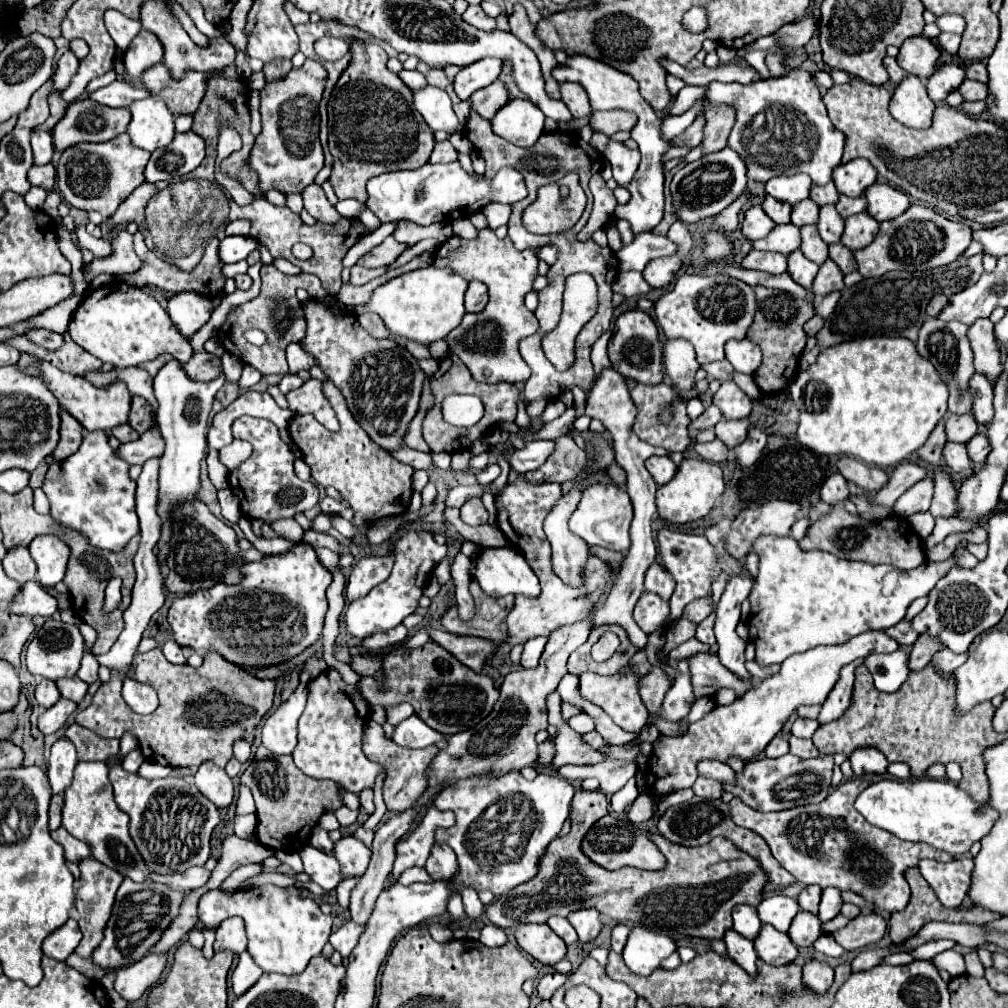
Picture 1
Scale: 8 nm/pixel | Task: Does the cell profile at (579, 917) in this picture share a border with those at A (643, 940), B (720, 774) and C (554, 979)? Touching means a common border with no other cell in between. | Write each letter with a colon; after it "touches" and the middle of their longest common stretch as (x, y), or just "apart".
A: apart
B: apart
C: apart

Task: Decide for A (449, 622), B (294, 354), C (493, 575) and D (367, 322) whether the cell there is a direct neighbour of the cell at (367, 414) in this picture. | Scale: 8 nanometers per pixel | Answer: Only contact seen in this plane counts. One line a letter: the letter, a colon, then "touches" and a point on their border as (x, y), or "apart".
A: apart
B: touches (307, 353)
C: apart
D: touches (367, 331)

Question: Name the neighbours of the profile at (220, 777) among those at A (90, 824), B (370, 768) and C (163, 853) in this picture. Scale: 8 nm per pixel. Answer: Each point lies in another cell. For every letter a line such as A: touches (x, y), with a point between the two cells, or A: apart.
A: apart
B: apart
C: touches (204, 795)

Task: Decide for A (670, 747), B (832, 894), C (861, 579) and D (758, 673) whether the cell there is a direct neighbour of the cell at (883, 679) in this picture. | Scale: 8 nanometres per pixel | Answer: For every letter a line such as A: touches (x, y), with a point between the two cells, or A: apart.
A: touches (880, 653)
B: apart
C: apart
D: apart

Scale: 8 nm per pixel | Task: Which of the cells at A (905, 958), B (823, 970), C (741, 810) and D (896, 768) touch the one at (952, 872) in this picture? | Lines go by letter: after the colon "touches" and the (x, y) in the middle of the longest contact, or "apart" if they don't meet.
A: apart
B: apart
C: touches (934, 859)
D: apart

